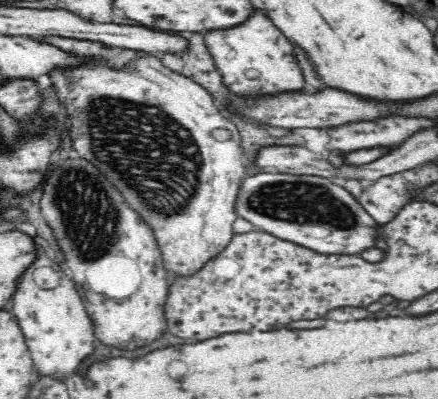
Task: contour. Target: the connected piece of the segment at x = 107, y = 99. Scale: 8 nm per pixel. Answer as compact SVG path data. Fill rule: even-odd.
M67 37L37 39L45 43L55 43L63 51L75 51L77 55L103 55L101 59L107 59L107 63L89 63L87 67L75 71L55 71L51 75L51 81L67 115L83 121L71 123L69 127L73 147L83 159L93 163L113 185L117 185L117 191L125 197L131 209L145 219L159 245L169 279L179 281L201 273L203 267L211 259L219 257L237 235L233 233L233 223L239 217L237 201L245 181L247 165L243 163L245 151L239 131L231 123L231 117L219 107L211 91L203 89L191 77L163 67L159 61L161 57L117 47L105 49L103 43L77 41Z

